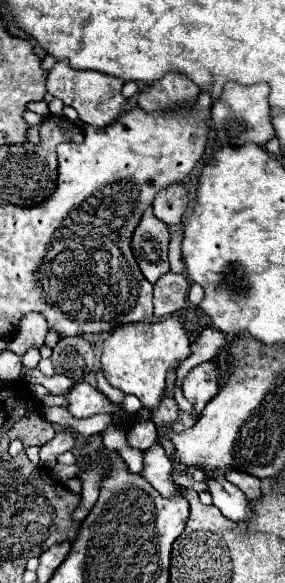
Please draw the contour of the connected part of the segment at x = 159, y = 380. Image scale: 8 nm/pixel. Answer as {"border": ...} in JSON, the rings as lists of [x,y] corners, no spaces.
{"border":[[[177,314],[163,318],[159,322],[131,322],[115,328],[103,340],[101,366],[105,378],[113,388],[119,388],[125,394],[133,394],[141,400],[145,408],[155,408],[165,390],[165,376],[169,366],[185,360],[191,352],[189,334]]]}

